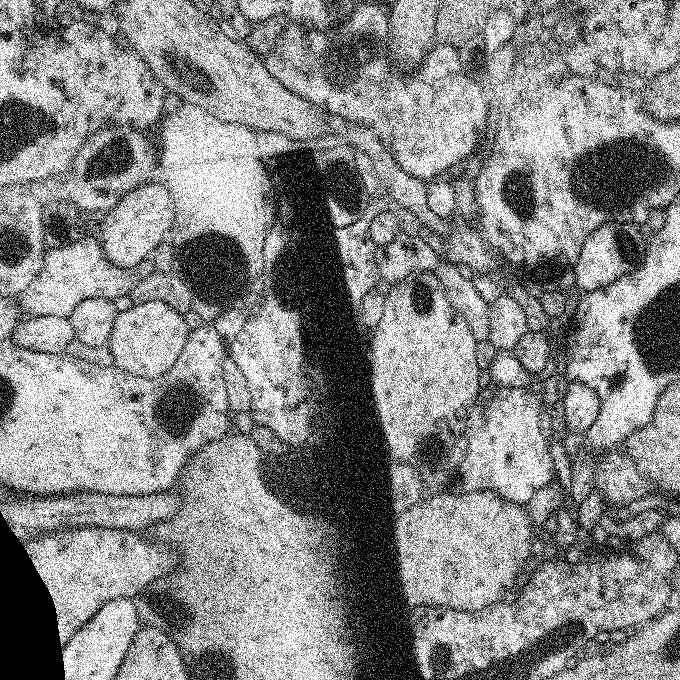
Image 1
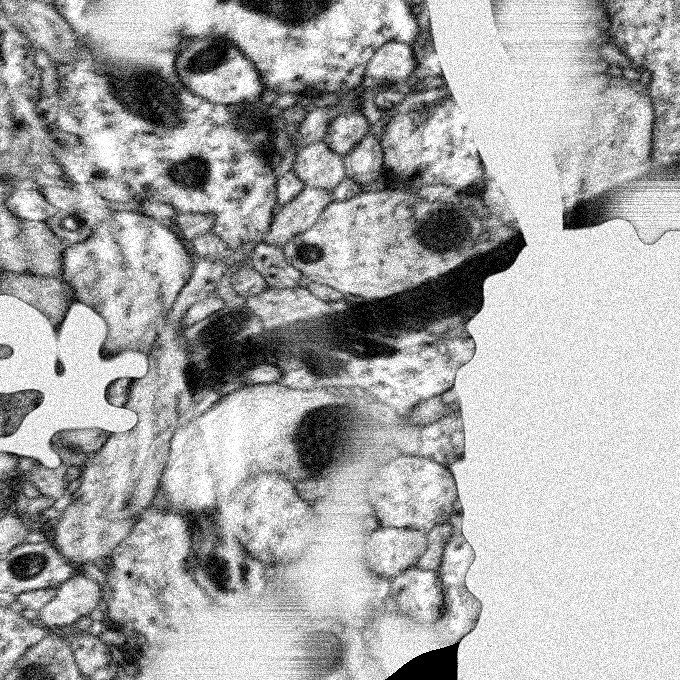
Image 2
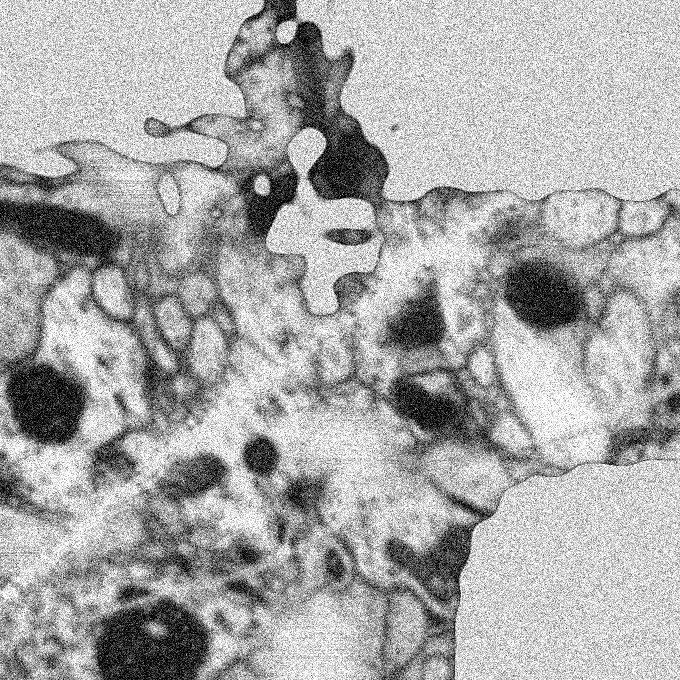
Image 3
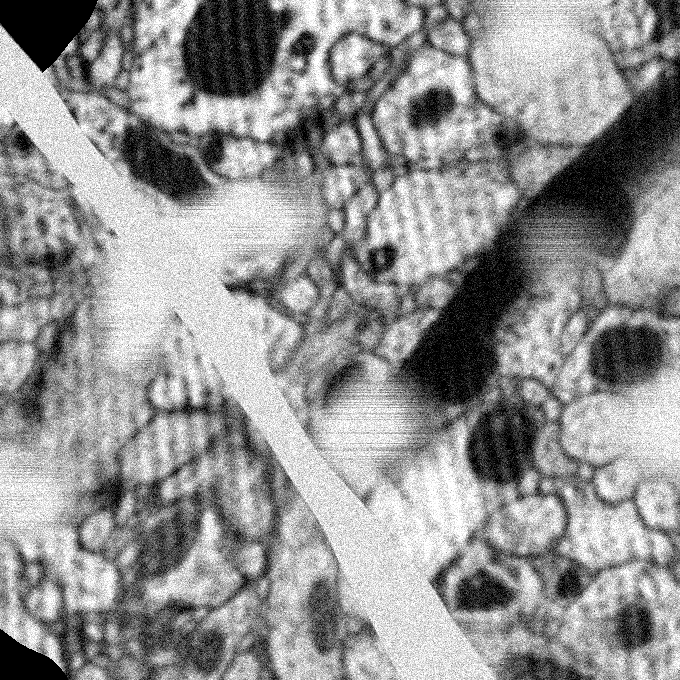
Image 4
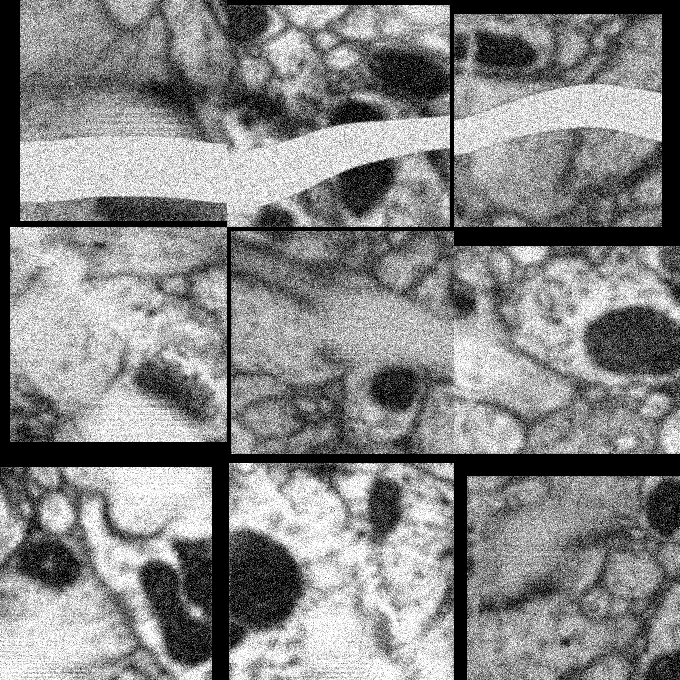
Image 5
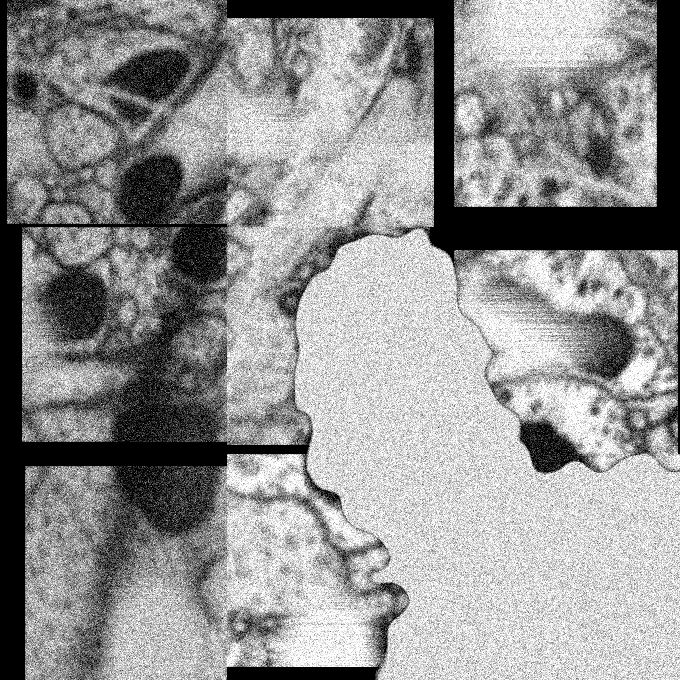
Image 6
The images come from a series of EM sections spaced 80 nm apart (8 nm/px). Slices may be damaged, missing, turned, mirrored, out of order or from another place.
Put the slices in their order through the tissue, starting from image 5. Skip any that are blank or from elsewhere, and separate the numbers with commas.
5, 6, 4, 1, 2, 3

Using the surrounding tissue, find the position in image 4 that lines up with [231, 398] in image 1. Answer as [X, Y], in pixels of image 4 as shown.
[585, 327]

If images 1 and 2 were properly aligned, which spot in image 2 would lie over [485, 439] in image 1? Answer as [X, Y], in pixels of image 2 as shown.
[429, 170]

